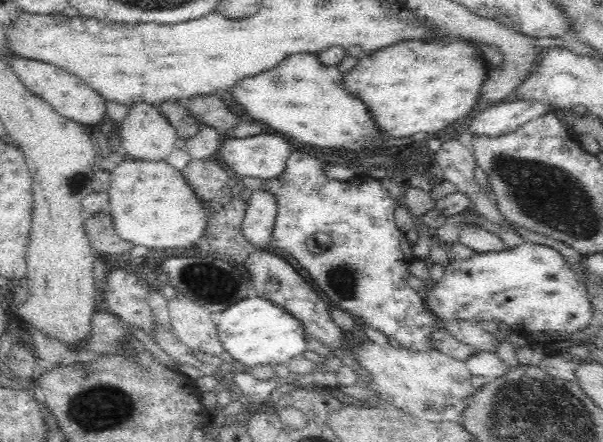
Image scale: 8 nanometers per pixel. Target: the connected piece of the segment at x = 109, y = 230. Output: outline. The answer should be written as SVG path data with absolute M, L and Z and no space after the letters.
M93 214L84 223L86 236L97 256L111 257L112 254L122 254L132 248L132 243L122 240L116 235L114 221L112 221L110 214Z

